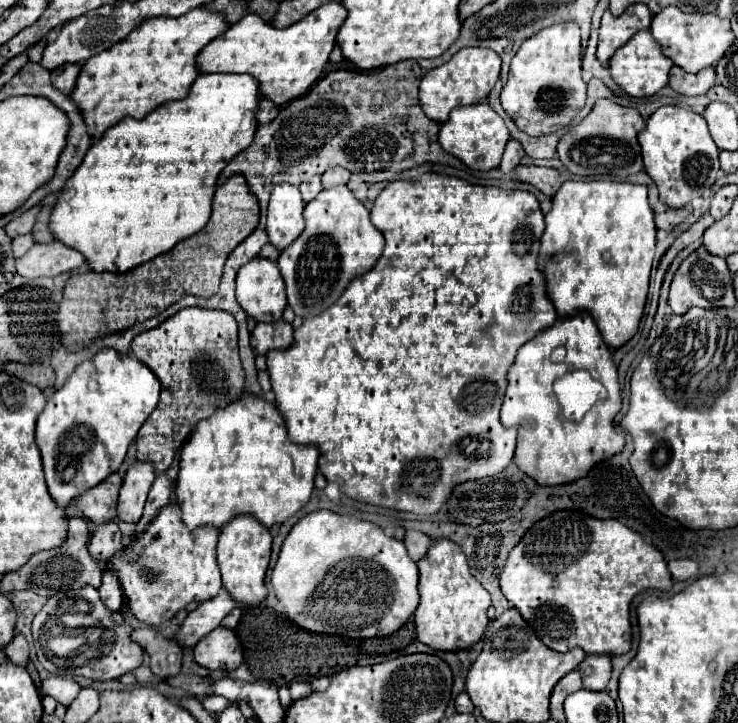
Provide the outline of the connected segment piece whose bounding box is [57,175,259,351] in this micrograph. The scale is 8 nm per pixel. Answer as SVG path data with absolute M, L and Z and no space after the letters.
M231 175L213 195L213 211L209 223L189 239L177 243L171 251L127 271L127 273L75 273L69 277L63 299L57 309L57 327L61 345L67 351L79 351L99 335L117 333L159 315L183 295L211 297L219 289L227 255L257 227L259 203L251 195L243 175Z

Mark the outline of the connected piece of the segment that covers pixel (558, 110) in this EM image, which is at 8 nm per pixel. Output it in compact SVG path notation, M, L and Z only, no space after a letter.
M575 21L541 29L515 53L509 79L501 91L501 105L527 135L541 137L565 129L585 105L587 85L581 79L581 35Z

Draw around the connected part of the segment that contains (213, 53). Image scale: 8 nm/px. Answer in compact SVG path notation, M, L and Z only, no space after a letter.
M329 1L285 29L273 27L257 13L247 13L241 21L231 25L221 37L213 39L205 49L201 49L197 57L199 71L201 73L249 73L257 77L263 97L283 107L293 97L305 95L309 87L321 77L345 17L347 17L347 11L341 1Z

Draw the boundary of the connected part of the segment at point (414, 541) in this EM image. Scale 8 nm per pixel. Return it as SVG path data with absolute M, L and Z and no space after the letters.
M407 529L403 543L405 543L407 551L409 551L409 557L411 557L413 561L419 561L419 559L425 555L427 547L431 545L431 539L429 539L425 533L421 533L421 531Z

